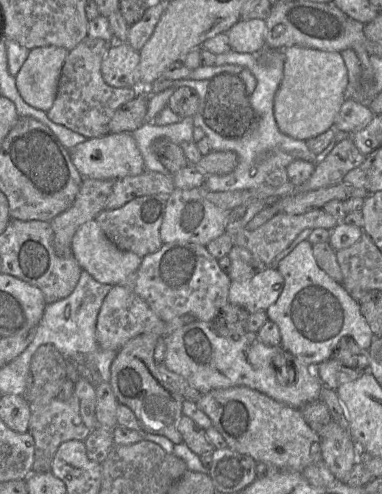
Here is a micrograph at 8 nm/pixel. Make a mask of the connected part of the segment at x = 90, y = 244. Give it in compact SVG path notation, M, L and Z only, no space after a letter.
M95 219L85 222L77 229L71 242L71 253L80 267L96 281L113 286L123 284L126 278L139 268L142 261L137 254L115 246Z

